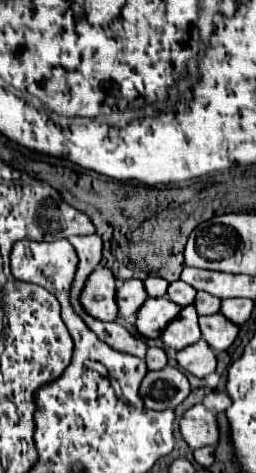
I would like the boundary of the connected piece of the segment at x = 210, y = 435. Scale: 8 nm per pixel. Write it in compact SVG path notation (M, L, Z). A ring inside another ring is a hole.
M197 403L183 413L179 431L191 449L217 445L217 439L219 439L215 413L211 413L209 409L203 409L203 403Z

